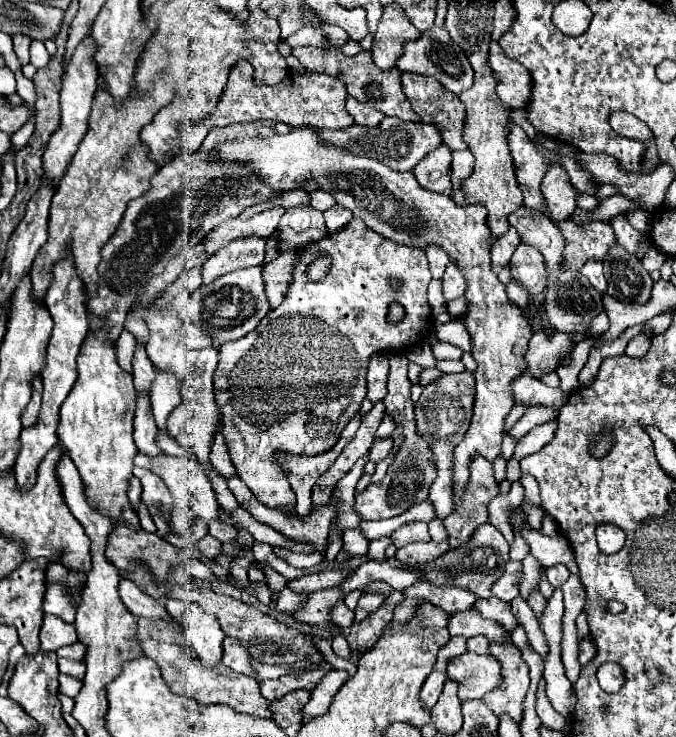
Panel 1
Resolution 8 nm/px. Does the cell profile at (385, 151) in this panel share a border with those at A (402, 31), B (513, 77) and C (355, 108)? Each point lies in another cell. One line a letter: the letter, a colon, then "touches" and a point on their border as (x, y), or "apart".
A: apart
B: apart
C: touches (368, 126)

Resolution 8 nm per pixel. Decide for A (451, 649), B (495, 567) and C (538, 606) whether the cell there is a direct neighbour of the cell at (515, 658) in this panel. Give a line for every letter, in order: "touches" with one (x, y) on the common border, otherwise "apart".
A: apart
B: apart
C: apart

